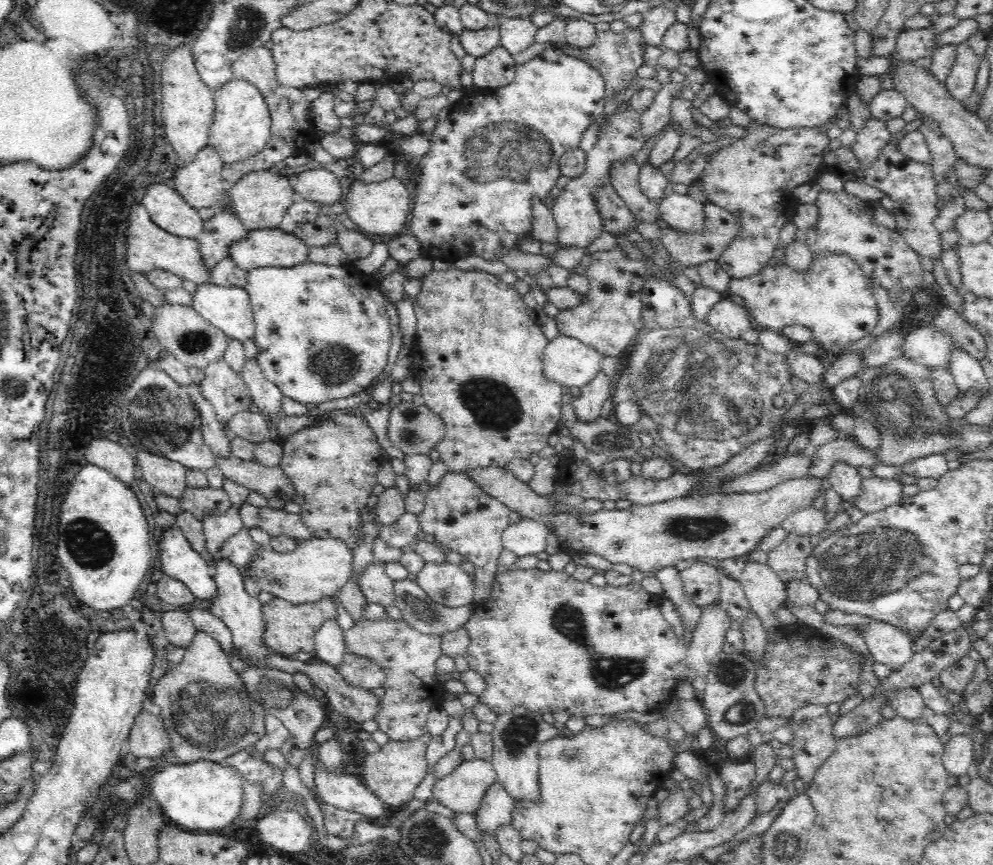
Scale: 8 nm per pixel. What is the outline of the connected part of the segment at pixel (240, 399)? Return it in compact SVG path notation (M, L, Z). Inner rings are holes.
M214 360L214 362L210 362L210 364L207 364L203 369L205 377L199 384L202 396L214 407L220 425L228 428L226 427L227 422L235 415L238 415L238 412L249 411L250 405L252 404L249 388L243 381L240 373L234 372L234 370L230 368L230 365L226 364L223 360L220 360L220 362Z

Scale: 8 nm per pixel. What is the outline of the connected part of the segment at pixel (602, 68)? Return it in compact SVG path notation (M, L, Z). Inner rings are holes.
M626 27L622 33L614 33L610 29L602 32L597 32L596 40L594 40L594 46L590 48L578 48L577 46L571 46L567 44L564 39L558 43L554 43L551 48L558 49L559 52L584 60L587 64L590 64L595 70L598 70L602 77L606 79L606 88L604 100L611 98L613 94L624 92L629 86L629 82L638 78L637 70L644 63L645 48L648 46L646 41L641 35L641 29L631 29Z

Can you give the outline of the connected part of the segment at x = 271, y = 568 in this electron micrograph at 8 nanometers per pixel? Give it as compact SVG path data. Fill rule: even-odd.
M318 538L299 543L293 552L278 553L268 547L260 548L254 559L241 570L252 578L264 592L292 604L318 602L335 595L351 577L353 550L339 538Z

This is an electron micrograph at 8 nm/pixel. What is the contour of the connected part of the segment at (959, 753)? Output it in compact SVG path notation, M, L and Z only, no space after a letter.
M960 734L946 742L942 760L949 774L964 776L972 762L975 762L971 738L972 734Z

